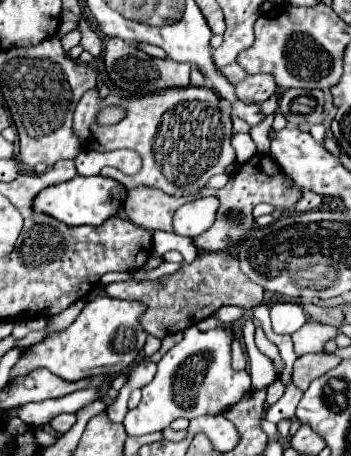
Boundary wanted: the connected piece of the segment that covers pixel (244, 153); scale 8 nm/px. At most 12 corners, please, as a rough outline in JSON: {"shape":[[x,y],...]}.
{"shape":[[232,133],[236,161],[250,159],[258,153],[248,133]]}

